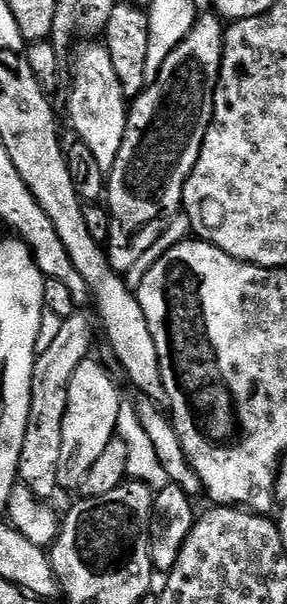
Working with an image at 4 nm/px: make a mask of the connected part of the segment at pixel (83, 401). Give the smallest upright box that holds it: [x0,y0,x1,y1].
[57,358,123,489]

